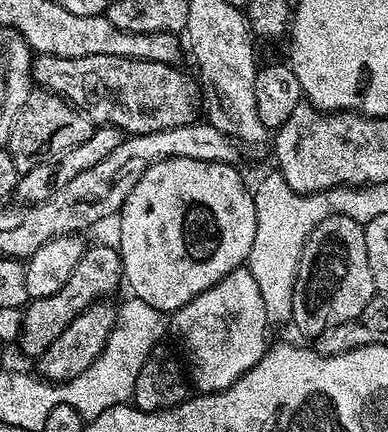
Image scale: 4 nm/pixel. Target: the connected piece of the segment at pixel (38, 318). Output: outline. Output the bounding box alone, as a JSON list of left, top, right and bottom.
[18,244,124,359]

